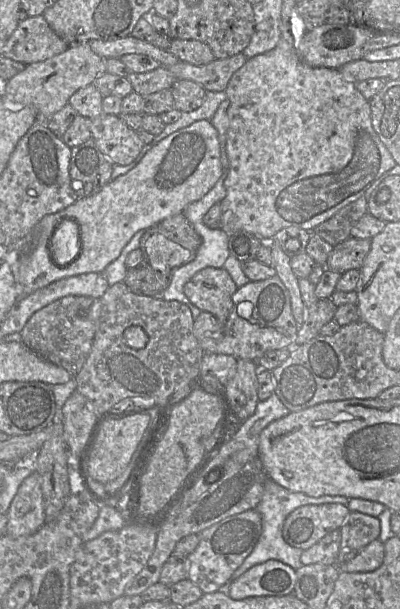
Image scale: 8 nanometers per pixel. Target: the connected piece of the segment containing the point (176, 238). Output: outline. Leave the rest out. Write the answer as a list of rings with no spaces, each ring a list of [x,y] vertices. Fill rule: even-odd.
[[[183,212],[170,216],[154,226],[145,229],[140,240],[140,249],[143,252],[146,240],[153,234],[163,235],[189,250],[192,258],[195,258],[196,252],[202,243],[202,238],[194,230]]]

